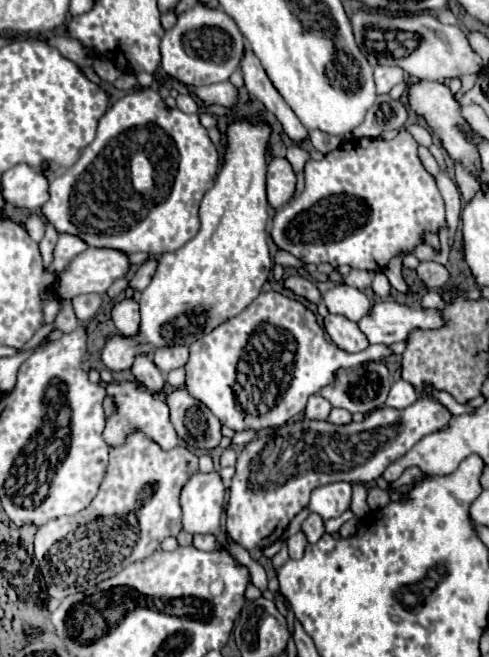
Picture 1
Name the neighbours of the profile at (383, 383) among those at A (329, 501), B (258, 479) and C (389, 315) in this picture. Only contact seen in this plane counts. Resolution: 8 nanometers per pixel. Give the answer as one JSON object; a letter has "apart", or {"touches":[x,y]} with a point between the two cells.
{"A":"apart","B":{"touches":[375,409]},"C":"apart"}

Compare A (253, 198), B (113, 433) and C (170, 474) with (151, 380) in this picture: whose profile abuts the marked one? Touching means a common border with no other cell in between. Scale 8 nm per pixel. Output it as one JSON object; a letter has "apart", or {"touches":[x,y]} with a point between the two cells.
{"A":{"touches":[138,355]},"B":{"touches":[144,386]},"C":"apart"}

